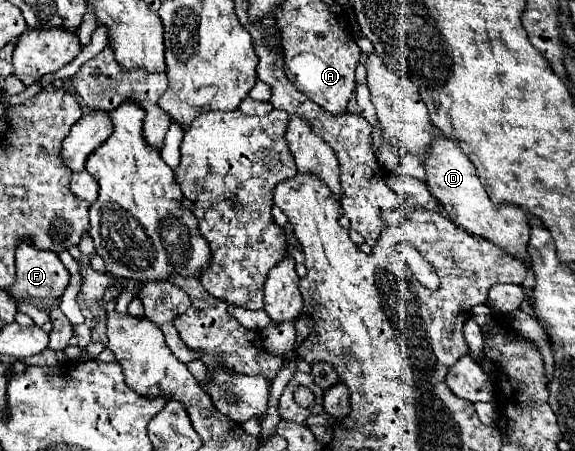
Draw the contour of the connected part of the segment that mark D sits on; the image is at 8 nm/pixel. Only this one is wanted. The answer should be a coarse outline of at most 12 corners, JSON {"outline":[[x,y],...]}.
{"outline":[[436,135],[422,165],[454,225],[530,265],[530,215],[490,201],[470,159]]}

